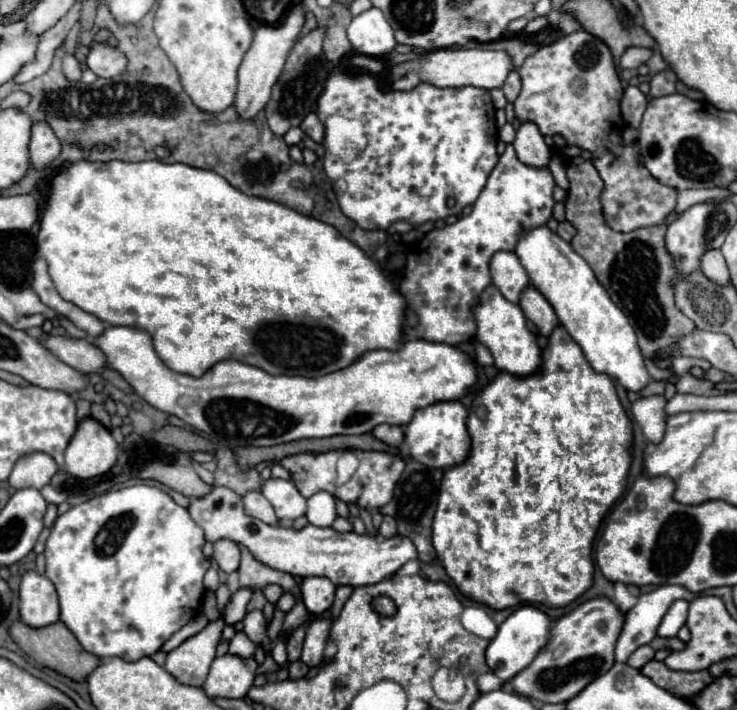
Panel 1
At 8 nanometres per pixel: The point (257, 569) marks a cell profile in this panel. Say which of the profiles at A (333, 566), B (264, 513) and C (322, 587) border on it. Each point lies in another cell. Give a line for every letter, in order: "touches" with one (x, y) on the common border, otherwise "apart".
A: touches (265, 563)
B: apart
C: touches (299, 589)

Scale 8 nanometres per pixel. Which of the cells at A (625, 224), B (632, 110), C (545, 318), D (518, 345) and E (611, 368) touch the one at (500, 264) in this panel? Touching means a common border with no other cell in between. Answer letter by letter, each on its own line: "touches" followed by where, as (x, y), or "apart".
A: apart
B: apart
C: touches (521, 293)
D: touches (503, 295)
E: touches (523, 266)

